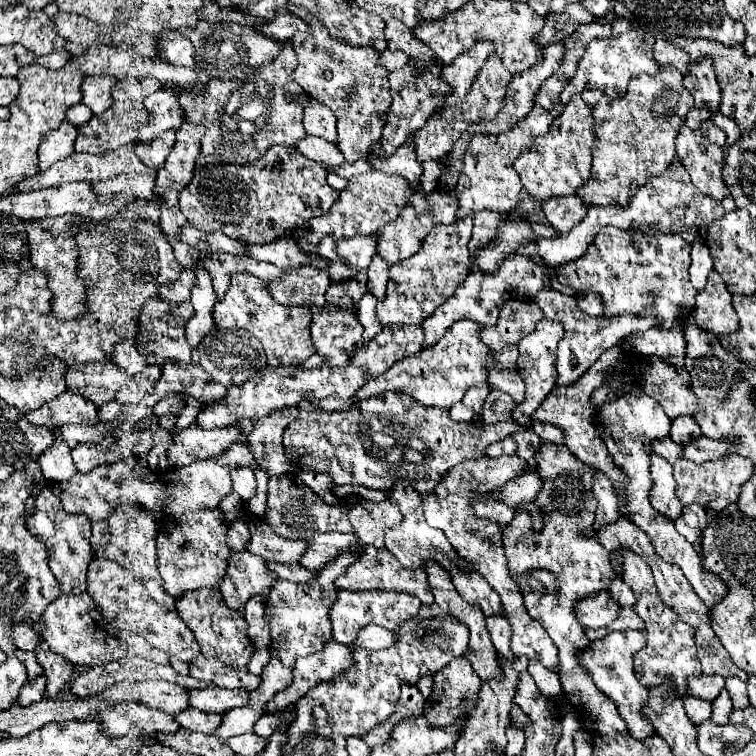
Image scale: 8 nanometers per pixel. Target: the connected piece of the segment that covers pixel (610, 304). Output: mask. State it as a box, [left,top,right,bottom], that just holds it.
[557,227,697,329]

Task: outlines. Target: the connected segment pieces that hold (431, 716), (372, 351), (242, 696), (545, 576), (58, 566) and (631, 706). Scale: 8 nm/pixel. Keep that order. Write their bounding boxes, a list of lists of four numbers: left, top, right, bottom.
[[423,657,481,727],[351,325,421,379],[189,683,249,713],[531,571,557,593],[27,487,93,593],[577,631,653,739]]

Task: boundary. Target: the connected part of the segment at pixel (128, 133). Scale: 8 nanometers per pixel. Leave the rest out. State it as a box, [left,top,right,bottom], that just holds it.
[77,101,147,153]

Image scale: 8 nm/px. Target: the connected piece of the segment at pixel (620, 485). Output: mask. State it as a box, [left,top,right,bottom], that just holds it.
[533,345,627,499]

